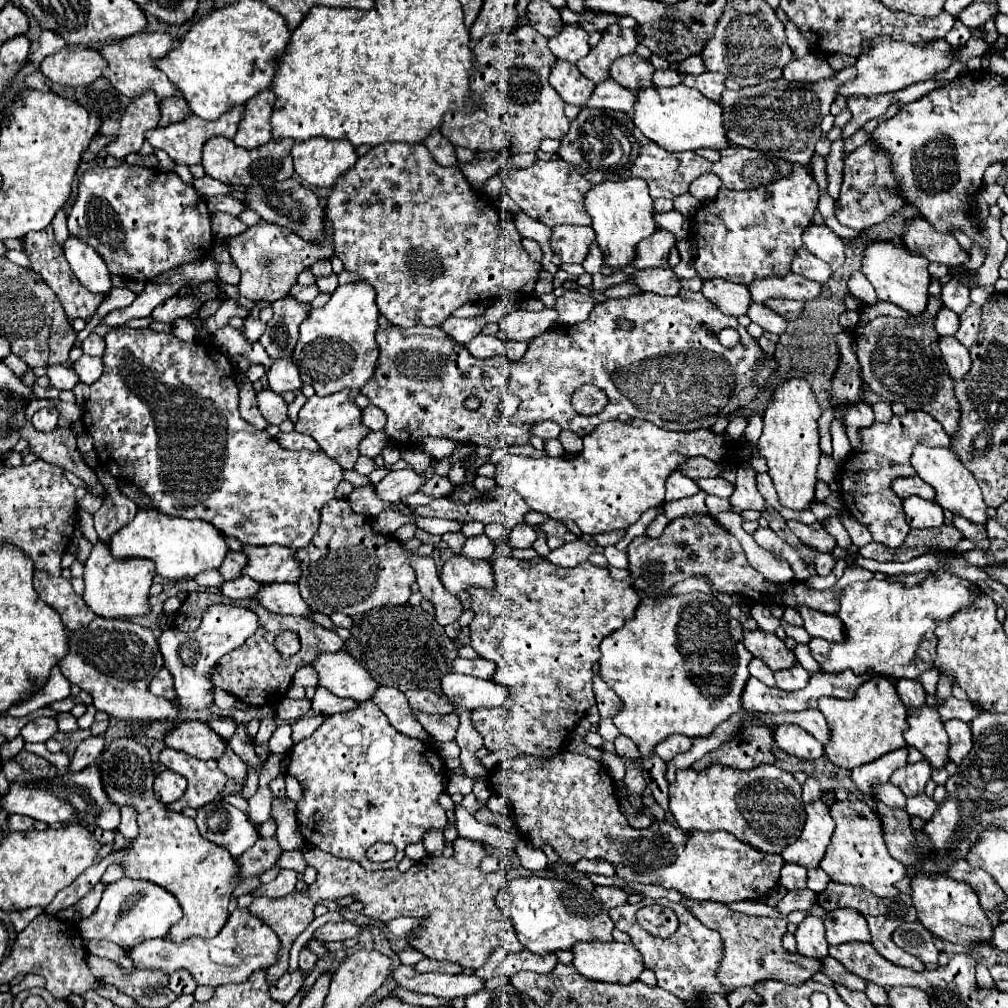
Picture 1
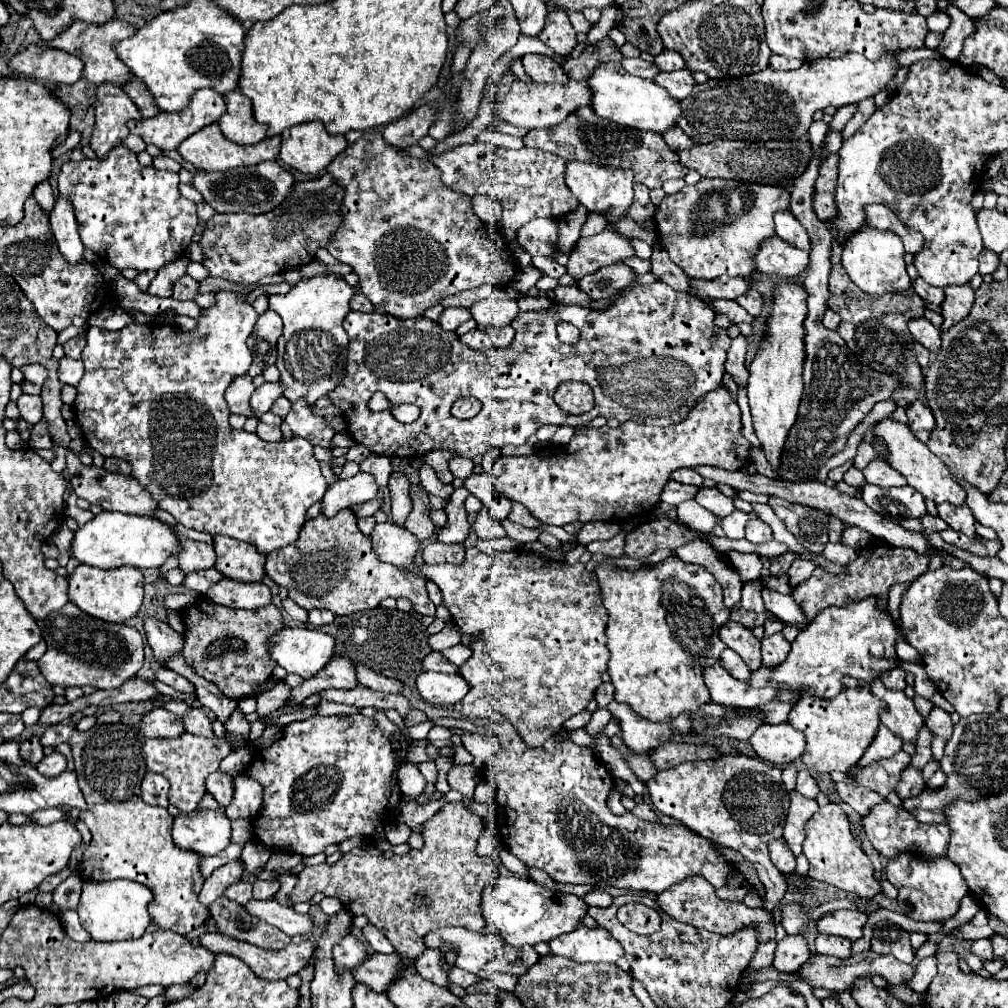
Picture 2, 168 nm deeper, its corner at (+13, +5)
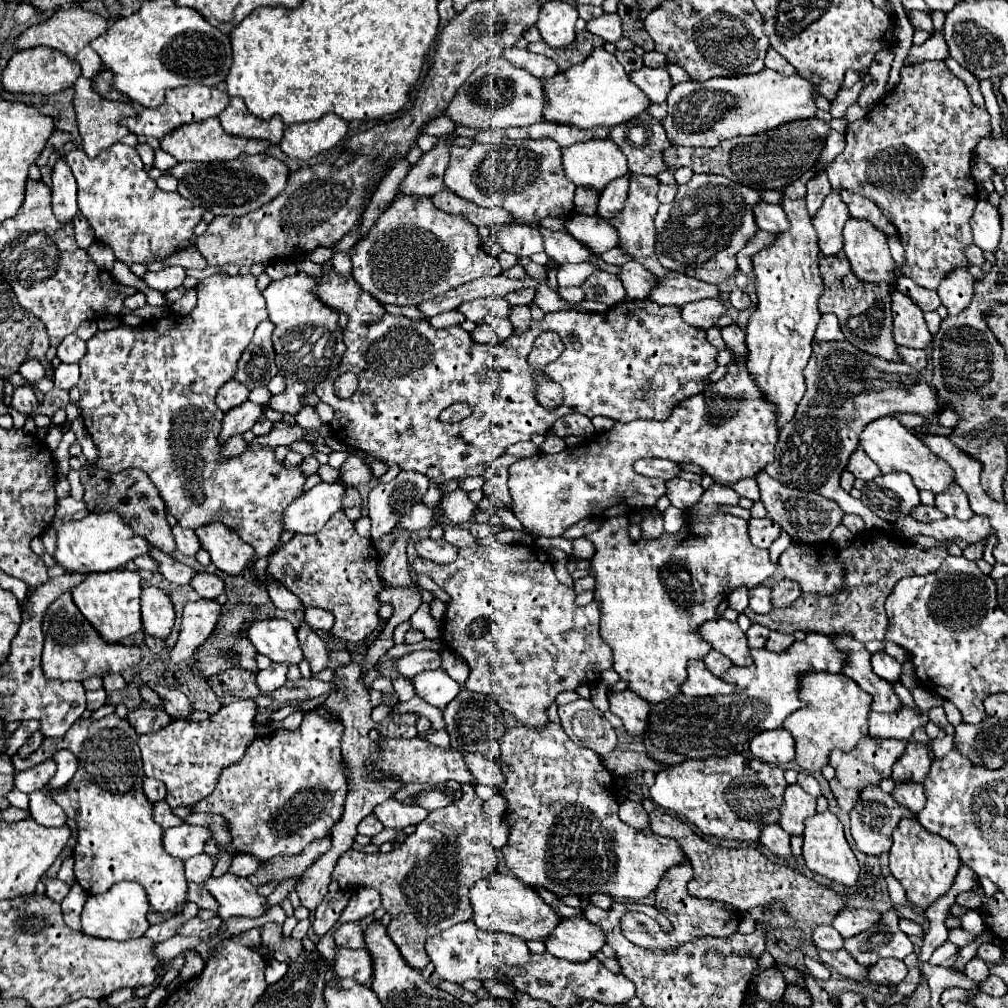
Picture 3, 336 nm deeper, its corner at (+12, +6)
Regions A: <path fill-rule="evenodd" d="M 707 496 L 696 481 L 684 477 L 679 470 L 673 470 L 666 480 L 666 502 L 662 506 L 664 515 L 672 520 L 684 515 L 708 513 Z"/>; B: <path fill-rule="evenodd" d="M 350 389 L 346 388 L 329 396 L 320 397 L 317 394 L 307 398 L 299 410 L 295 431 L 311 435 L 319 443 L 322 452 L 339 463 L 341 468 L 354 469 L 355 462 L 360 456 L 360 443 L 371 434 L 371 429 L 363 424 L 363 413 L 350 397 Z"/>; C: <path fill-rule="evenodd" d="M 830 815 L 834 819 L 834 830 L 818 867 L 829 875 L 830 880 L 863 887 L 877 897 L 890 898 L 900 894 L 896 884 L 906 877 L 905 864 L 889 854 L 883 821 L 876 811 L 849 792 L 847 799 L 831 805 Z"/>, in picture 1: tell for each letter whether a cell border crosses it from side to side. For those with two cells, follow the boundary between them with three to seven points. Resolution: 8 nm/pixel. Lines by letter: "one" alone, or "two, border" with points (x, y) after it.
A: two, border (699, 488), (693, 494), (666, 502)
B: one
C: one

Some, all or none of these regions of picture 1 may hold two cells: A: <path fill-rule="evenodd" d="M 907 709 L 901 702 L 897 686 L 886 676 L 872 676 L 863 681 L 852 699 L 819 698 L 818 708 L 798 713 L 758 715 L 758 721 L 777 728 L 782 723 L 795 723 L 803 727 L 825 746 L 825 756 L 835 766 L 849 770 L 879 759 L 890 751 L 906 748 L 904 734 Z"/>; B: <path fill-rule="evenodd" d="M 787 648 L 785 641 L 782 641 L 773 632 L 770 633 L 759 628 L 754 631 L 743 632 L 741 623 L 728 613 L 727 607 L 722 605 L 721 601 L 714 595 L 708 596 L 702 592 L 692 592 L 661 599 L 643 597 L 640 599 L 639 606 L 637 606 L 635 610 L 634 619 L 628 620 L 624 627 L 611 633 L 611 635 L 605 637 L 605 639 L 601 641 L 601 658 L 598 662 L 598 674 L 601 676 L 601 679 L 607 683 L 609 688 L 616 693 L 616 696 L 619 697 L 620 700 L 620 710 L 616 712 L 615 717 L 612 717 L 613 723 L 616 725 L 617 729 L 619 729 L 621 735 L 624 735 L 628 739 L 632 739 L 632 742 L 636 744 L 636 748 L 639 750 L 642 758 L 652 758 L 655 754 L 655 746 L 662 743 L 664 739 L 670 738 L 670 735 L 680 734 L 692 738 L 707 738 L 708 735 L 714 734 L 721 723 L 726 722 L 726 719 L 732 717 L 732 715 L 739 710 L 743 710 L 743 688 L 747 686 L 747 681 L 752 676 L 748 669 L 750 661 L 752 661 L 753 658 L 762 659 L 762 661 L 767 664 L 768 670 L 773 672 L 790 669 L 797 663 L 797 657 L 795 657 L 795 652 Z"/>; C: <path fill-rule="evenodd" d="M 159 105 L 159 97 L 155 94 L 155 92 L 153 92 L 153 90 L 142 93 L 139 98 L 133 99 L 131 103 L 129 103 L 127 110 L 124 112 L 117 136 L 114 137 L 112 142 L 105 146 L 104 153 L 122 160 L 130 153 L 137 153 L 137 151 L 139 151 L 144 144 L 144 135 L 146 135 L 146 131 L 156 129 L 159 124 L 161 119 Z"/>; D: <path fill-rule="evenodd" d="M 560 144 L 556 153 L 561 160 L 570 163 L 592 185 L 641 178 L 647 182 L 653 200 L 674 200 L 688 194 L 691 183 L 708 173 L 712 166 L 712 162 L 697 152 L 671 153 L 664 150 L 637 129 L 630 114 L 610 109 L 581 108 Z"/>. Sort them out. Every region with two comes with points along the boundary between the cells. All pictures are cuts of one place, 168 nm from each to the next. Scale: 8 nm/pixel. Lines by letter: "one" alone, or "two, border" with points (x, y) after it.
A: two, border (818, 708), (830, 728), (830, 740), (825, 746)
B: two, border (744, 632), (743, 645), (754, 657)
C: one
D: one

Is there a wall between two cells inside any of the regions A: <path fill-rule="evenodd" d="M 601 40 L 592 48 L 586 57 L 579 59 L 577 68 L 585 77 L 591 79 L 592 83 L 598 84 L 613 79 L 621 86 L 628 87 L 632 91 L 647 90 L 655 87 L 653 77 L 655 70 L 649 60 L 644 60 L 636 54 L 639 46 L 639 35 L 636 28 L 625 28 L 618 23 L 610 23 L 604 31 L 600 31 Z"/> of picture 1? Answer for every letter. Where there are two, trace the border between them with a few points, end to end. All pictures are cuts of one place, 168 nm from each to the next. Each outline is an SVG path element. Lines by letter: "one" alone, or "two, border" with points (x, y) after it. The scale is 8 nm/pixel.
A: two, border (635, 54), (631, 53), (621, 56), (609, 68), (611, 78)

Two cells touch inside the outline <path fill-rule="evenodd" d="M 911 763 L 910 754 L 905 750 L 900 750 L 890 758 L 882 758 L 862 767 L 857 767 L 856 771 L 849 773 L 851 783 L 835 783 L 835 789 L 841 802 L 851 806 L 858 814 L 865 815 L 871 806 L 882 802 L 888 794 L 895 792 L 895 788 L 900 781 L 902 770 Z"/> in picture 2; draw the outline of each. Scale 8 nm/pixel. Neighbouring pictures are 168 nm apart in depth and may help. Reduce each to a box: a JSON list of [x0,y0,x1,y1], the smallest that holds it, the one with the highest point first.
[[848,749,910,798],[835,782,885,815]]

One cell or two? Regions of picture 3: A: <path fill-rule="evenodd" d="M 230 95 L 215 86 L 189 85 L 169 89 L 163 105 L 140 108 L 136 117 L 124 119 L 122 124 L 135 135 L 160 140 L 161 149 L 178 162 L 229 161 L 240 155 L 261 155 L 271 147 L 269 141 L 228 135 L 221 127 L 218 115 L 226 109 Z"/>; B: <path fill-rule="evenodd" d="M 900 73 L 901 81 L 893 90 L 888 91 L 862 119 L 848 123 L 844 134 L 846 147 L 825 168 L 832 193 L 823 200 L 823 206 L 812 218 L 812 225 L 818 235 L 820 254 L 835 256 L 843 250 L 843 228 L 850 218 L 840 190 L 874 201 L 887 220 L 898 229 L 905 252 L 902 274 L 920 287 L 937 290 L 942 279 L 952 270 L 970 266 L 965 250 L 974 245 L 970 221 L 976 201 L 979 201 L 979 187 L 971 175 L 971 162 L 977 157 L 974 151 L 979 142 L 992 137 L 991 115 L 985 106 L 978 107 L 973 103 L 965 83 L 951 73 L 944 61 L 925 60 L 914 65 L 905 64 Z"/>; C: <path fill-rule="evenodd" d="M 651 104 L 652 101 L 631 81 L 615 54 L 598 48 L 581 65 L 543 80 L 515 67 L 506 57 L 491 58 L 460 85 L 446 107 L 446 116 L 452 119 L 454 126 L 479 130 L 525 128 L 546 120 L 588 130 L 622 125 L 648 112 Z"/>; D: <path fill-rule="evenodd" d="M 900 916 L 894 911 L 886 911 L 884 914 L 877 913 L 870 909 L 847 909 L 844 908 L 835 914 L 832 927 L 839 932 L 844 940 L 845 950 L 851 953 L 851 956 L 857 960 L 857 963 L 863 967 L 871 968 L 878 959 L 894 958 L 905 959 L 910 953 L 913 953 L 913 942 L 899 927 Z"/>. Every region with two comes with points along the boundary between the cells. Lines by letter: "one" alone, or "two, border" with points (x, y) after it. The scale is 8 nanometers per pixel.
A: two, border (217, 117), (212, 116), (197, 122), (182, 124), (160, 140)
B: one
C: two, border (542, 80), (546, 100), (543, 115), (546, 119)
D: two, border (881, 914), (877, 922), (869, 928), (843, 939)

